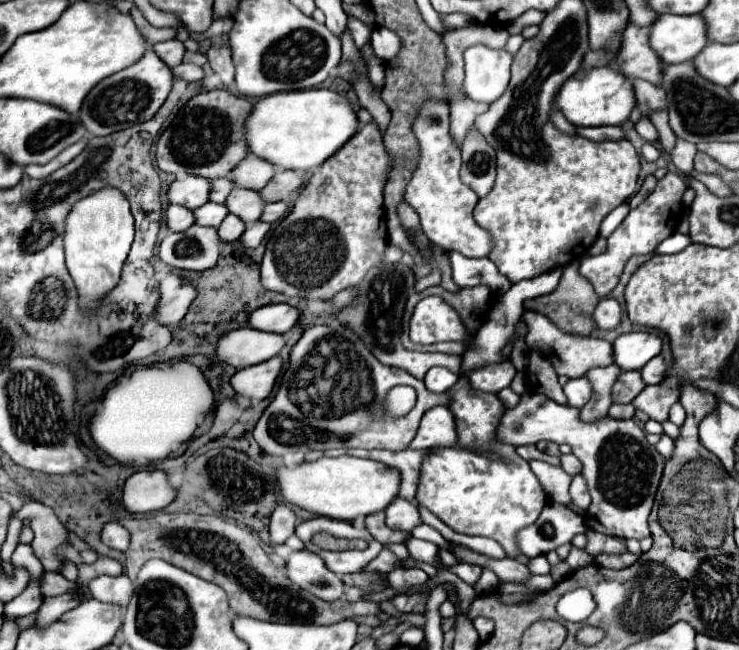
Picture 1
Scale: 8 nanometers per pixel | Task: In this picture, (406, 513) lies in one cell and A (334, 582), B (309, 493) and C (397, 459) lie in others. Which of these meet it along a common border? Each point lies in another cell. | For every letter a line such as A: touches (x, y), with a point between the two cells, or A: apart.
A: apart
B: touches (390, 502)
C: touches (406, 499)

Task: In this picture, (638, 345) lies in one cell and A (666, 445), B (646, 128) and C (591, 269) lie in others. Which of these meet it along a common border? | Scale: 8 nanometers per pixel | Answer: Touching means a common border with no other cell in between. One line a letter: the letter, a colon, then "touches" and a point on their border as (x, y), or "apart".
A: apart
B: apart
C: apart

